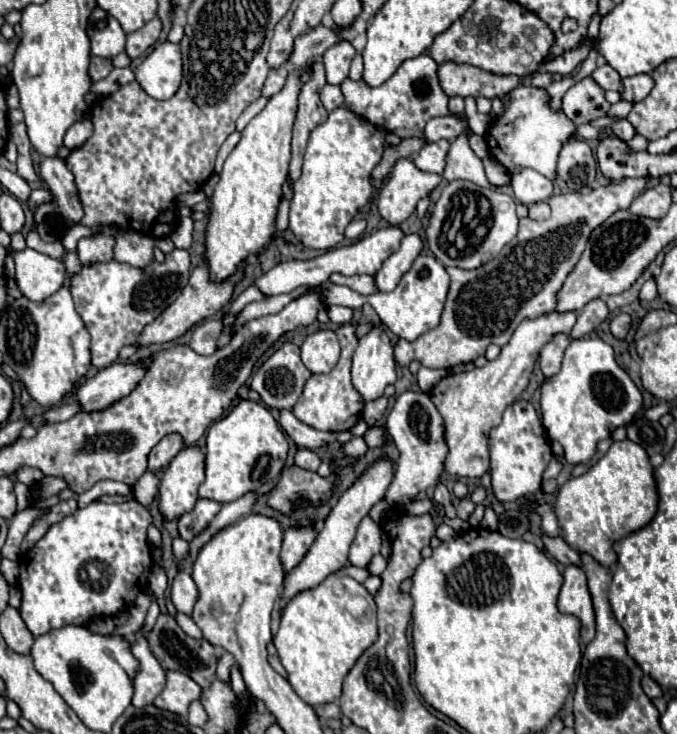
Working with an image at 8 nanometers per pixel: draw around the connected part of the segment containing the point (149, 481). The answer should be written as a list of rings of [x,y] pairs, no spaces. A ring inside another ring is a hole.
[[[147,471],[137,481],[137,485],[133,485],[133,495],[141,505],[147,507],[153,501],[153,497],[157,495],[157,489],[159,489],[159,477],[153,471]]]

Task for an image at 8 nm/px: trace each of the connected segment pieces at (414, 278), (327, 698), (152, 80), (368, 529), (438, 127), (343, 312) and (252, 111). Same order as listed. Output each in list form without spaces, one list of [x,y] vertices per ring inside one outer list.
[[[421,253],[391,293],[373,293],[367,297],[367,303],[377,311],[383,325],[387,325],[397,337],[415,341],[421,333],[439,325],[447,291],[449,291],[449,275],[445,267],[433,255]]]
[[[333,573],[321,585],[291,599],[283,609],[273,643],[293,691],[309,705],[325,705],[341,697],[343,679],[375,639],[377,607],[373,595],[355,579]]]
[[[159,43],[139,67],[135,67],[135,79],[143,91],[155,99],[169,99],[177,93],[181,83],[181,51],[177,43]]]
[[[367,515],[357,527],[357,535],[349,549],[349,561],[355,567],[367,567],[371,557],[381,549],[381,527]]]
[[[445,115],[445,117],[435,117],[427,123],[423,135],[427,137],[427,141],[439,141],[439,139],[447,139],[453,141],[455,137],[459,137],[467,127],[467,117],[457,117],[457,115]]]
[[[327,305],[327,313],[329,313],[329,319],[337,325],[351,323],[351,317],[353,317],[353,311],[349,307],[341,307],[341,305]]]
[[[259,97],[257,101],[253,101],[253,103],[241,113],[241,117],[237,119],[237,131],[243,131],[245,125],[247,125],[247,123],[249,123],[265,105],[267,105],[267,99],[265,99],[265,97]]]

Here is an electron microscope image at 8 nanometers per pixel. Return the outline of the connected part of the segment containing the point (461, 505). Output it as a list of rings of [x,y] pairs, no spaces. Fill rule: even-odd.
[[[465,497],[465,499],[461,499],[461,501],[457,503],[457,517],[459,517],[459,519],[467,519],[473,511],[475,511],[475,503],[473,503],[469,497]]]

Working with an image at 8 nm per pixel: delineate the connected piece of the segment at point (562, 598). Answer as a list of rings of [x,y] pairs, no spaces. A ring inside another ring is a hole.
[[[567,565],[563,571],[563,587],[559,593],[559,611],[571,613],[581,621],[581,641],[589,643],[595,637],[595,611],[587,589],[587,577],[577,565]]]

